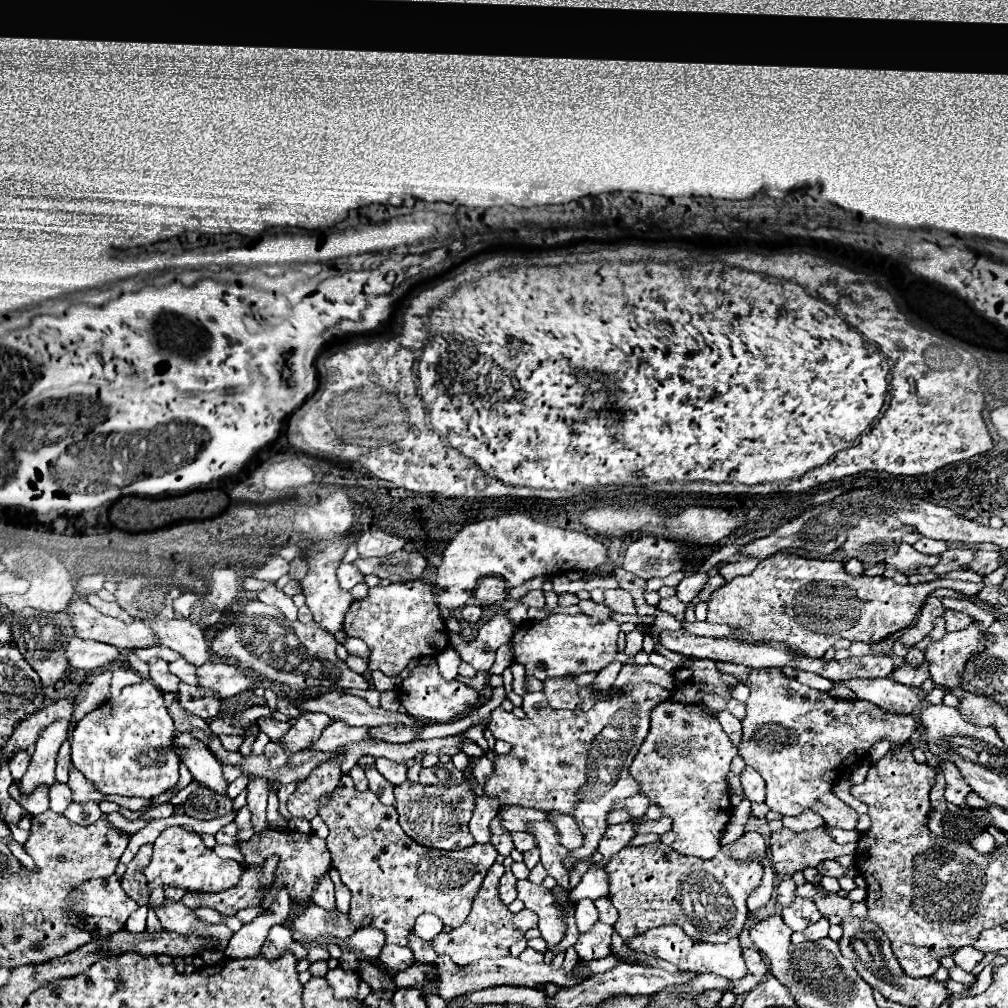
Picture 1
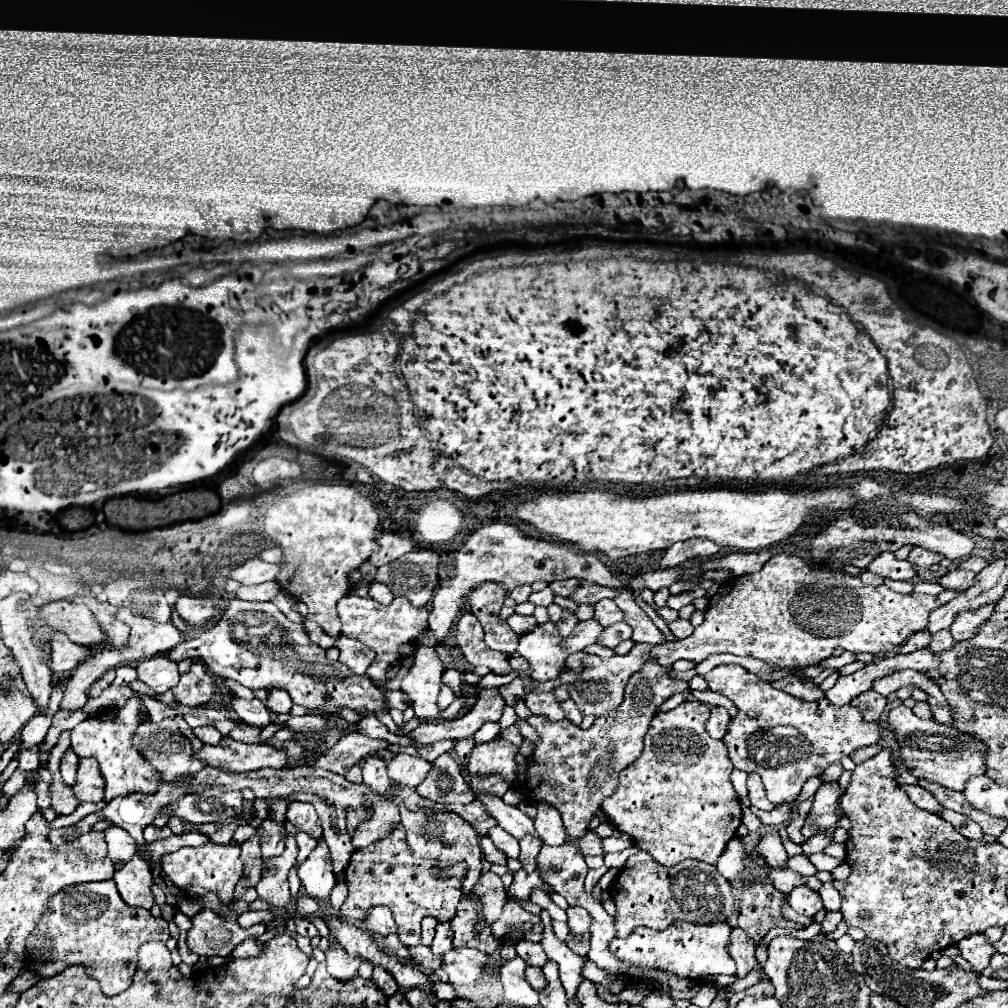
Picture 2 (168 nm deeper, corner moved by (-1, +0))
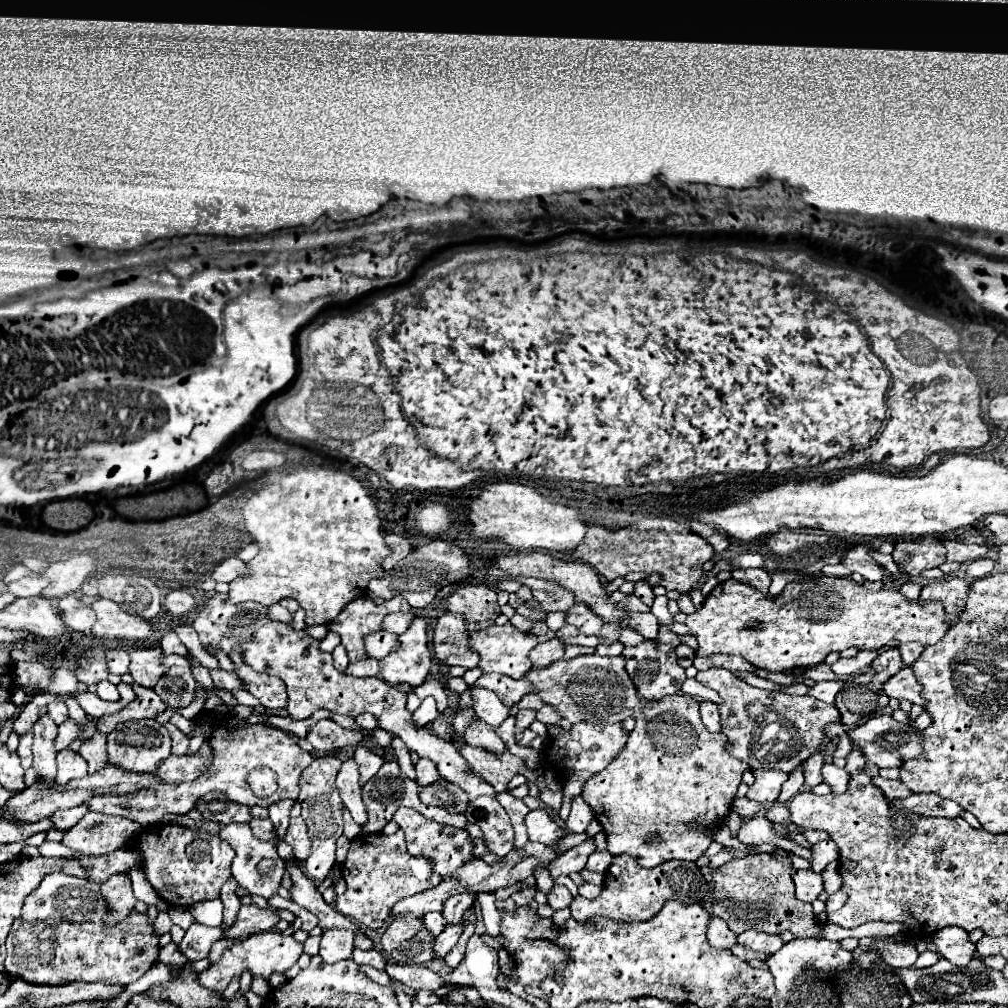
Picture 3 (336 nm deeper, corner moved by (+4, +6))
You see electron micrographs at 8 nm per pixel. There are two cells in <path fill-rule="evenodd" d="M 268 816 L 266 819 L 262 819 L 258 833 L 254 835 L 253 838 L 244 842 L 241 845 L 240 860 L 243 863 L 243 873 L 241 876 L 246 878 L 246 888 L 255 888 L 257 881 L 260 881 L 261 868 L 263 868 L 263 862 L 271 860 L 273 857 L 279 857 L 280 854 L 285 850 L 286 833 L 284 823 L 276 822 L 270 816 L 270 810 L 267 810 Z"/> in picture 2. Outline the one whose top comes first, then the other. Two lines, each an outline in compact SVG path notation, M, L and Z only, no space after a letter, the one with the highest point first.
M267 810L268 816L262 819L258 833L261 842L261 856L264 862L271 860L273 857L279 857L285 850L286 833L284 823L276 822L270 816L270 810Z
M256 833L253 838L241 845L240 860L243 863L243 873L246 878L246 888L255 888L257 881L260 881L263 860L261 856L260 835Z

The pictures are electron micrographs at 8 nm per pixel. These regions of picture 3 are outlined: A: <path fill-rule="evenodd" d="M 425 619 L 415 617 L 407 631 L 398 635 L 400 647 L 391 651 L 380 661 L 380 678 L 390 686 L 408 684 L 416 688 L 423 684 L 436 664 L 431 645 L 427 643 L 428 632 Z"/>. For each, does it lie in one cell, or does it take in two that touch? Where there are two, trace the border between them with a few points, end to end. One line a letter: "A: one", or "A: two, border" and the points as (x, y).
A: one

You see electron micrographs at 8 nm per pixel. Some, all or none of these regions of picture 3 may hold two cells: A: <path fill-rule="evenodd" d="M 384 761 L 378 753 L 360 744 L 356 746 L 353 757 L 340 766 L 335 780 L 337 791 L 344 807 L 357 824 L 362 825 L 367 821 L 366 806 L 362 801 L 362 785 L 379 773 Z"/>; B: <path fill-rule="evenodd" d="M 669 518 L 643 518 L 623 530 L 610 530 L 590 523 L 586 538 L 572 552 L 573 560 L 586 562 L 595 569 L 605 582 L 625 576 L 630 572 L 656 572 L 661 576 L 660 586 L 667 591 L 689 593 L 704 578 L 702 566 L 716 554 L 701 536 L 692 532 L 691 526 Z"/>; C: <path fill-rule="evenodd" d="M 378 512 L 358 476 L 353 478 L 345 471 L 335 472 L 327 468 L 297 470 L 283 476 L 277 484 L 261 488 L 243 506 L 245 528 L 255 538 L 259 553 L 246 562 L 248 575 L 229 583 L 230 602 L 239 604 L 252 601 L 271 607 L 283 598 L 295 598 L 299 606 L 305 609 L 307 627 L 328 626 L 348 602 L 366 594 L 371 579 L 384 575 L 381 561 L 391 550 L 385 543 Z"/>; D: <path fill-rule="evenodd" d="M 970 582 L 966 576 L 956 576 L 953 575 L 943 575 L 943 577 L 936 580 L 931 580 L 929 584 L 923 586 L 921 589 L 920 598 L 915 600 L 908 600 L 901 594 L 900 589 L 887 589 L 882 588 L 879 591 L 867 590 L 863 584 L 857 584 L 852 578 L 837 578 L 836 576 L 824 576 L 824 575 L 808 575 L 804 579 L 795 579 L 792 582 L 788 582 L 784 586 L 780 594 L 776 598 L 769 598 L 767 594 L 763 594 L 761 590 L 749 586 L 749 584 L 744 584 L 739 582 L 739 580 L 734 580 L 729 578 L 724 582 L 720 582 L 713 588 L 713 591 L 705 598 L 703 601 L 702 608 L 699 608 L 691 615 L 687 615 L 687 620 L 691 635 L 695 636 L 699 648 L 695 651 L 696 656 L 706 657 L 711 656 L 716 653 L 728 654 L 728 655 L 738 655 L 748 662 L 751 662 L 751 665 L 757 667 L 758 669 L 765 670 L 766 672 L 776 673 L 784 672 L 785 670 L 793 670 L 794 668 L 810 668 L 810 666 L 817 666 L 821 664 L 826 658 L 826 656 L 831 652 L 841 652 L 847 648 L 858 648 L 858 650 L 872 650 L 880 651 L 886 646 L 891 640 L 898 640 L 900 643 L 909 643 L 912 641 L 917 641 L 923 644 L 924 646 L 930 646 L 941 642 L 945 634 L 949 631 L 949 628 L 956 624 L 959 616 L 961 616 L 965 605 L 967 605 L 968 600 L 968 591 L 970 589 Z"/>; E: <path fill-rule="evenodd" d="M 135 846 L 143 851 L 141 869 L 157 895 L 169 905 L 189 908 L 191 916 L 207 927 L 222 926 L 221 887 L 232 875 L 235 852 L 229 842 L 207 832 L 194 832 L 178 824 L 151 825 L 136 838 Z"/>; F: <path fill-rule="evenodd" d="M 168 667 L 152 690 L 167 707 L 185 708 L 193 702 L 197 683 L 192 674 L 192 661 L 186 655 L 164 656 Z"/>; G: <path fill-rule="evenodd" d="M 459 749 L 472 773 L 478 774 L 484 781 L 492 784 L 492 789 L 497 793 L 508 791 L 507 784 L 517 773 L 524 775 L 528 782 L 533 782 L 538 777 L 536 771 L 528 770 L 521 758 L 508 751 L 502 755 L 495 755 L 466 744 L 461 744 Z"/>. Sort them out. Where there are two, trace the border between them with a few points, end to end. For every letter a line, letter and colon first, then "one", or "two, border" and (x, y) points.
A: two, border (352, 758), (358, 766), (358, 780), (362, 784)
B: one
C: one
D: two, border (920, 597), (924, 600), (939, 601), (943, 606), (946, 618), (952, 624)
E: two, border (219, 898), (204, 899), (195, 902), (189, 908)
F: one
G: one

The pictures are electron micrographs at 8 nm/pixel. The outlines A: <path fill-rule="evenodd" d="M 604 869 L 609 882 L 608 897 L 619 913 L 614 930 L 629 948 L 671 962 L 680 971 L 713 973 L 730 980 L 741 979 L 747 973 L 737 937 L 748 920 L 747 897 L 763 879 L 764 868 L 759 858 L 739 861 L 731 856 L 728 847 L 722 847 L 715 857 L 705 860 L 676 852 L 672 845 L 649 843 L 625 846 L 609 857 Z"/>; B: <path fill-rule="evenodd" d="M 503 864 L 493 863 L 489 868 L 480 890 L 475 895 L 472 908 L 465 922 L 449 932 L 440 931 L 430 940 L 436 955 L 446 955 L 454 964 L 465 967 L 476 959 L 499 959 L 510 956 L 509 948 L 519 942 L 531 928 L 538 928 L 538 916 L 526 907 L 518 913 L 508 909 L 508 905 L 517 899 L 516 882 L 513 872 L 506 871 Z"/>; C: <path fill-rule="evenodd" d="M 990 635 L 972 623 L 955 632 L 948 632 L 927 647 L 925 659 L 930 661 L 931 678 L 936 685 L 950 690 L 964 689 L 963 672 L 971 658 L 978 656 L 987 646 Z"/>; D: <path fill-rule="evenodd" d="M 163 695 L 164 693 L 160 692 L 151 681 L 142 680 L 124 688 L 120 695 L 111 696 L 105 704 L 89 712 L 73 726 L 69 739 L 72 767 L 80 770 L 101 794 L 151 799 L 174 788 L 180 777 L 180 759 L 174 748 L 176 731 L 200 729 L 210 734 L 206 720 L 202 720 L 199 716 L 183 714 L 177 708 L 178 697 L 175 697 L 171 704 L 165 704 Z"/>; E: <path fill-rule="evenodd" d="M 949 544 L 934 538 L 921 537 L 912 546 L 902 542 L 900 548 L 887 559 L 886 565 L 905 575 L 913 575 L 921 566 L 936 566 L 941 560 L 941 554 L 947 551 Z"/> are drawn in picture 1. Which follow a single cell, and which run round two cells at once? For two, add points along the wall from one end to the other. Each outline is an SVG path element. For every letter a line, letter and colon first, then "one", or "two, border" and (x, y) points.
A: two, border (736, 939), (703, 942), (693, 939), (678, 926), (663, 924), (625, 940)
B: two, border (506, 871), (498, 881), (497, 897), (507, 905)
C: one
D: two, border (168, 705), (168, 714), (172, 718), (176, 730)
E: two, border (912, 546), (923, 553), (940, 555)

